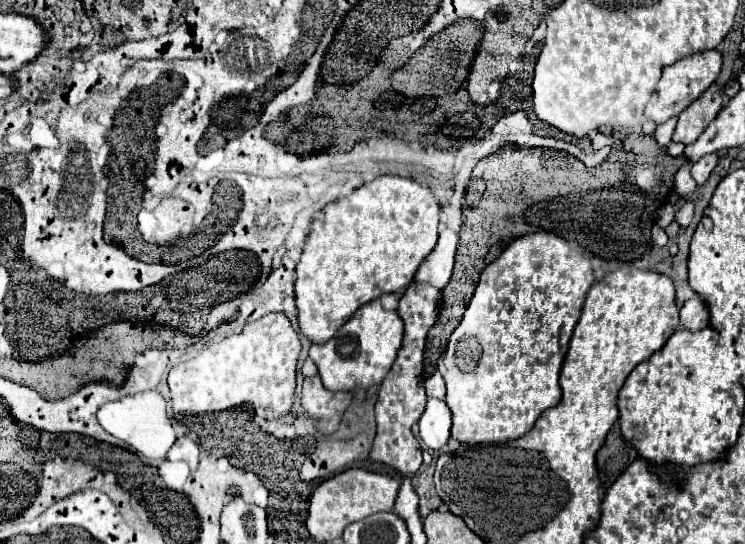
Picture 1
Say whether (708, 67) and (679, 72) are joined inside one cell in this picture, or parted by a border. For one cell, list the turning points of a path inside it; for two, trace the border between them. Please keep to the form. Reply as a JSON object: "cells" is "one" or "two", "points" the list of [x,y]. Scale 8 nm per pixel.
{"cells":"one","points":[[694,71]]}

